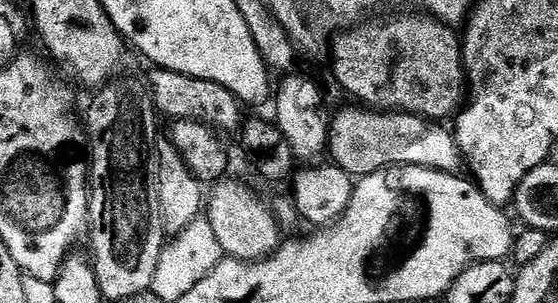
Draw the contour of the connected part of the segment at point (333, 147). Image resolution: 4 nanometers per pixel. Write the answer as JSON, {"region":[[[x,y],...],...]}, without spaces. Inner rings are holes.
{"region":[[[372,109],[346,111],[329,126],[328,153],[337,166],[356,177],[371,175],[380,168],[402,164],[420,165],[457,174],[464,158],[453,132],[443,124],[430,124],[414,113],[383,112]]]}

